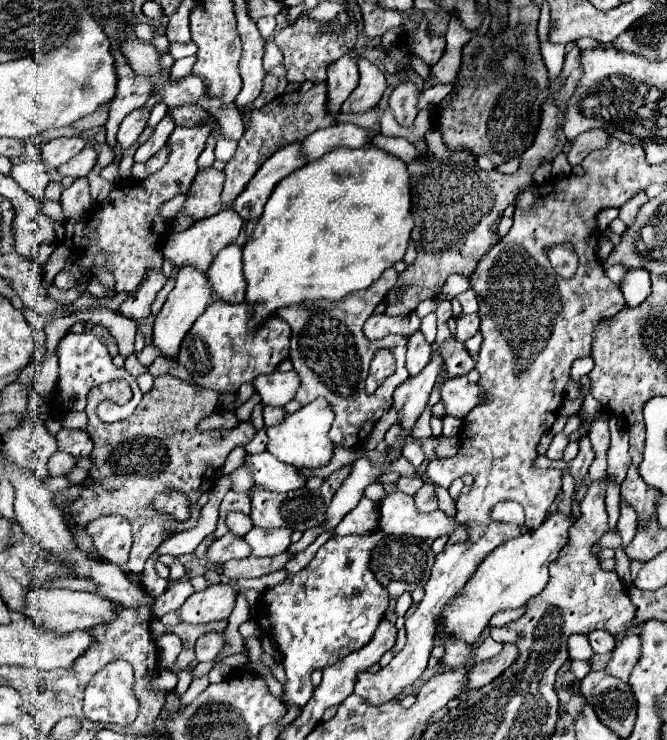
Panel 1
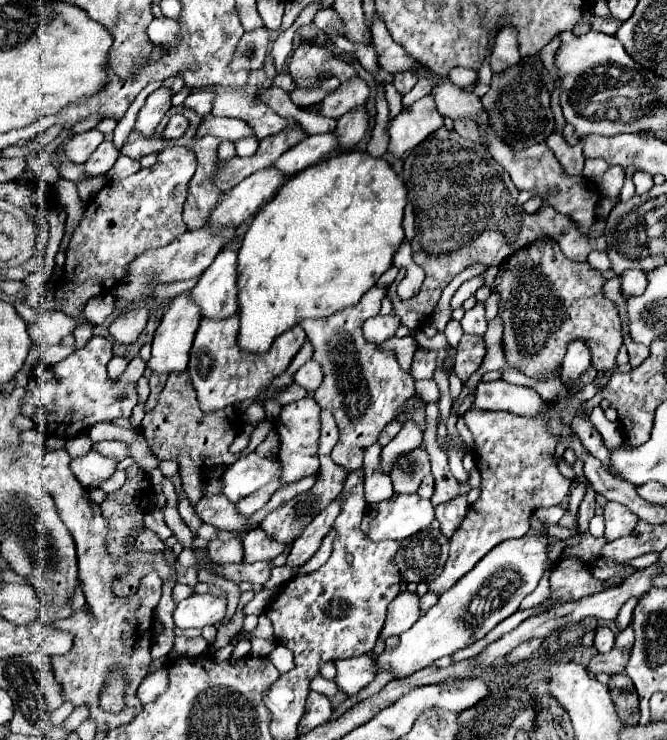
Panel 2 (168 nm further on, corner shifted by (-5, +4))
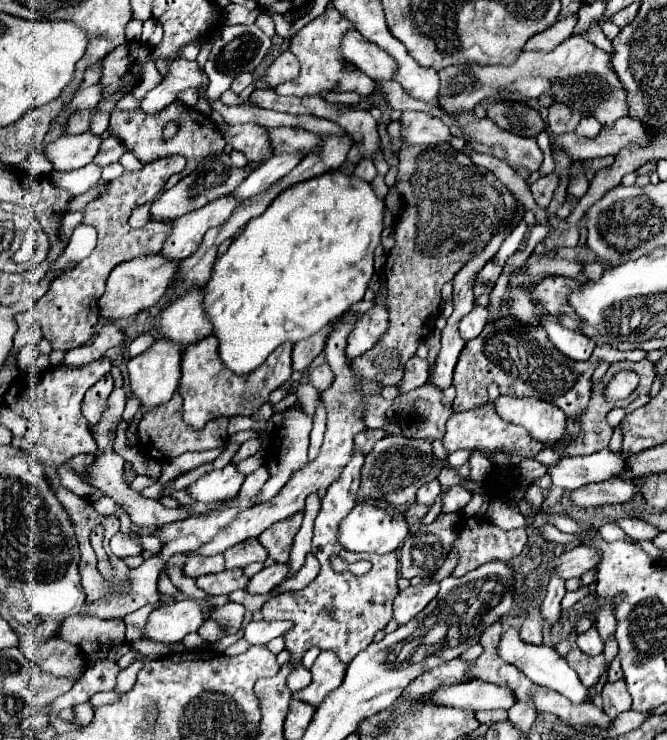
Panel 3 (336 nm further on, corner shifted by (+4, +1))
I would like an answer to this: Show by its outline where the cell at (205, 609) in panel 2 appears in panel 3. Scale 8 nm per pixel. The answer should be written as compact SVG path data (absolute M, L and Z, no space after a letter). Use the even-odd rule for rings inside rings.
M194 599L176 601L168 607L158 607L150 613L146 621L146 635L160 643L182 641L188 633L198 631L206 621L204 607Z

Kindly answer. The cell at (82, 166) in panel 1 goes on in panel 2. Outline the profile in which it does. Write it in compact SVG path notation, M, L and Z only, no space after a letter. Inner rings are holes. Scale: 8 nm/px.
M103 142L95 154L87 160L85 164L85 172L87 174L93 174L93 176L99 176L99 174L105 174L113 164L115 160L119 158L119 150L115 148L113 142Z

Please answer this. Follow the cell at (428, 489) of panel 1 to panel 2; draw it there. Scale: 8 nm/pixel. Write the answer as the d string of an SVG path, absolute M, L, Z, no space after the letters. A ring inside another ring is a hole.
M438 403L427 404L427 430L423 432L423 438L425 438L423 444L427 446L427 452L431 456L431 472L435 478L435 494L431 502L435 506L449 502L457 496L465 496L471 490L469 484L461 484L457 478L453 478L453 474L449 472L447 456L437 446L437 416L439 416Z

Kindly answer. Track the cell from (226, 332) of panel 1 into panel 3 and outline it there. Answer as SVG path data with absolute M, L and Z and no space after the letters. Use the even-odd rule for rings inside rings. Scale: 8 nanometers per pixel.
M208 335L206 339L202 339L202 343L194 343L194 347L186 347L184 355L182 355L182 379L180 379L178 391L184 397L184 421L190 427L200 429L210 419L216 419L216 417L252 415L260 409L260 405L264 405L268 401L268 395L274 389L278 389L280 385L284 385L290 379L290 375L292 375L292 343L282 343L282 347L276 347L274 355L270 355L270 359L266 359L266 363L262 363L262 367L258 367L258 371L250 371L250 375L234 375L234 371L230 371L218 355L218 339L214 335Z

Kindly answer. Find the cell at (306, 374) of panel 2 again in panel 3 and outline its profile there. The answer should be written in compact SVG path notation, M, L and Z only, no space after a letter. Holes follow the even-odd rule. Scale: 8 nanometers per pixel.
M320 365L316 369L308 369L308 381L318 389L318 391L324 391L326 387L330 387L334 375L330 371L330 367L326 365Z

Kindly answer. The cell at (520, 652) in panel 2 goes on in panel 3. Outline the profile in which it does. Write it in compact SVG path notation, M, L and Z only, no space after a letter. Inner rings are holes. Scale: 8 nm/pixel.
M538 609L530 611L528 621L522 625L520 637L522 637L522 641L532 643L532 645L540 645L542 643L542 617L540 617Z

